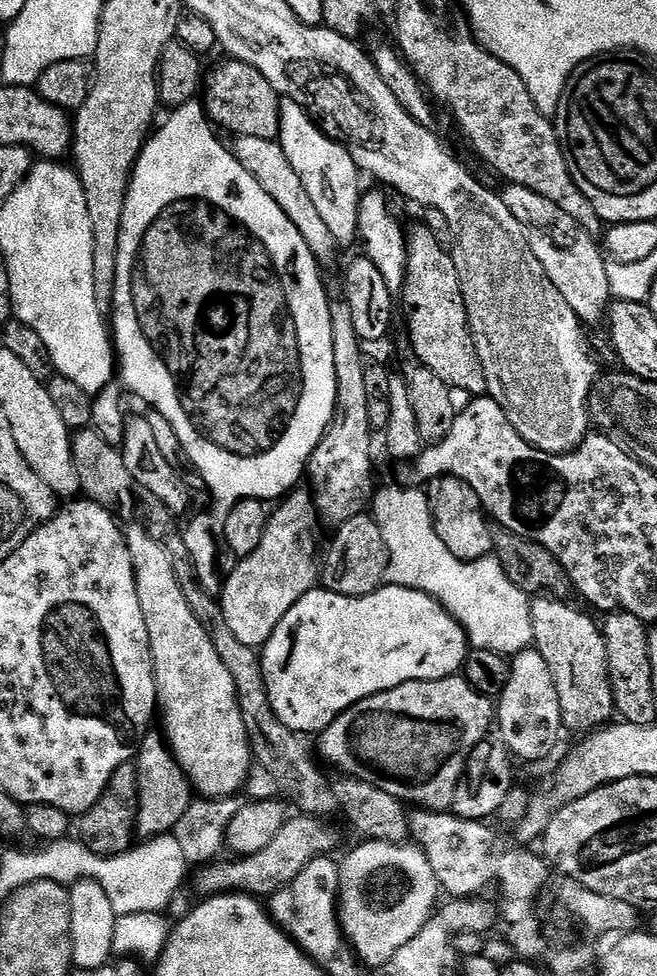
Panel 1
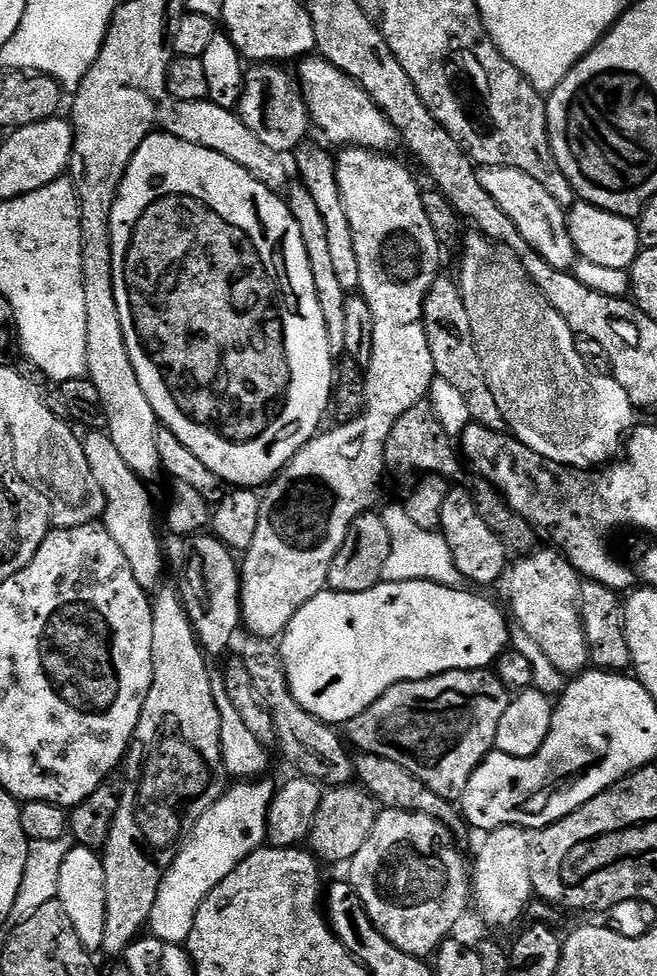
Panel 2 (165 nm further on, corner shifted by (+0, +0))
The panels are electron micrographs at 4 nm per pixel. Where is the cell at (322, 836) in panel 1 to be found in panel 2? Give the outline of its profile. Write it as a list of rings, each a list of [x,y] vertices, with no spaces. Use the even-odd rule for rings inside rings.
[[[350,783],[328,788],[320,797],[318,814],[314,814],[314,826],[306,841],[307,847],[325,865],[347,865],[356,857],[358,850],[362,850],[366,838],[370,838],[377,815],[377,802],[364,787]]]

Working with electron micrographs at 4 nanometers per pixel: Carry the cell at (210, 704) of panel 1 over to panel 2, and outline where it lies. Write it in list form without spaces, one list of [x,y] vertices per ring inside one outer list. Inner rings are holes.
[[[89,431],[82,443],[86,462],[90,462],[90,470],[94,470],[94,478],[98,486],[102,486],[102,494],[106,494],[108,499],[102,517],[103,526],[110,538],[118,542],[122,554],[126,554],[126,562],[130,562],[130,571],[134,573],[138,586],[146,590],[155,589],[156,579],[164,572],[164,552],[160,549],[159,538],[156,537],[156,508],[152,505],[151,494],[148,493],[149,485],[138,474],[134,474],[130,466],[126,466],[126,461],[122,454],[118,454],[107,431]]]

